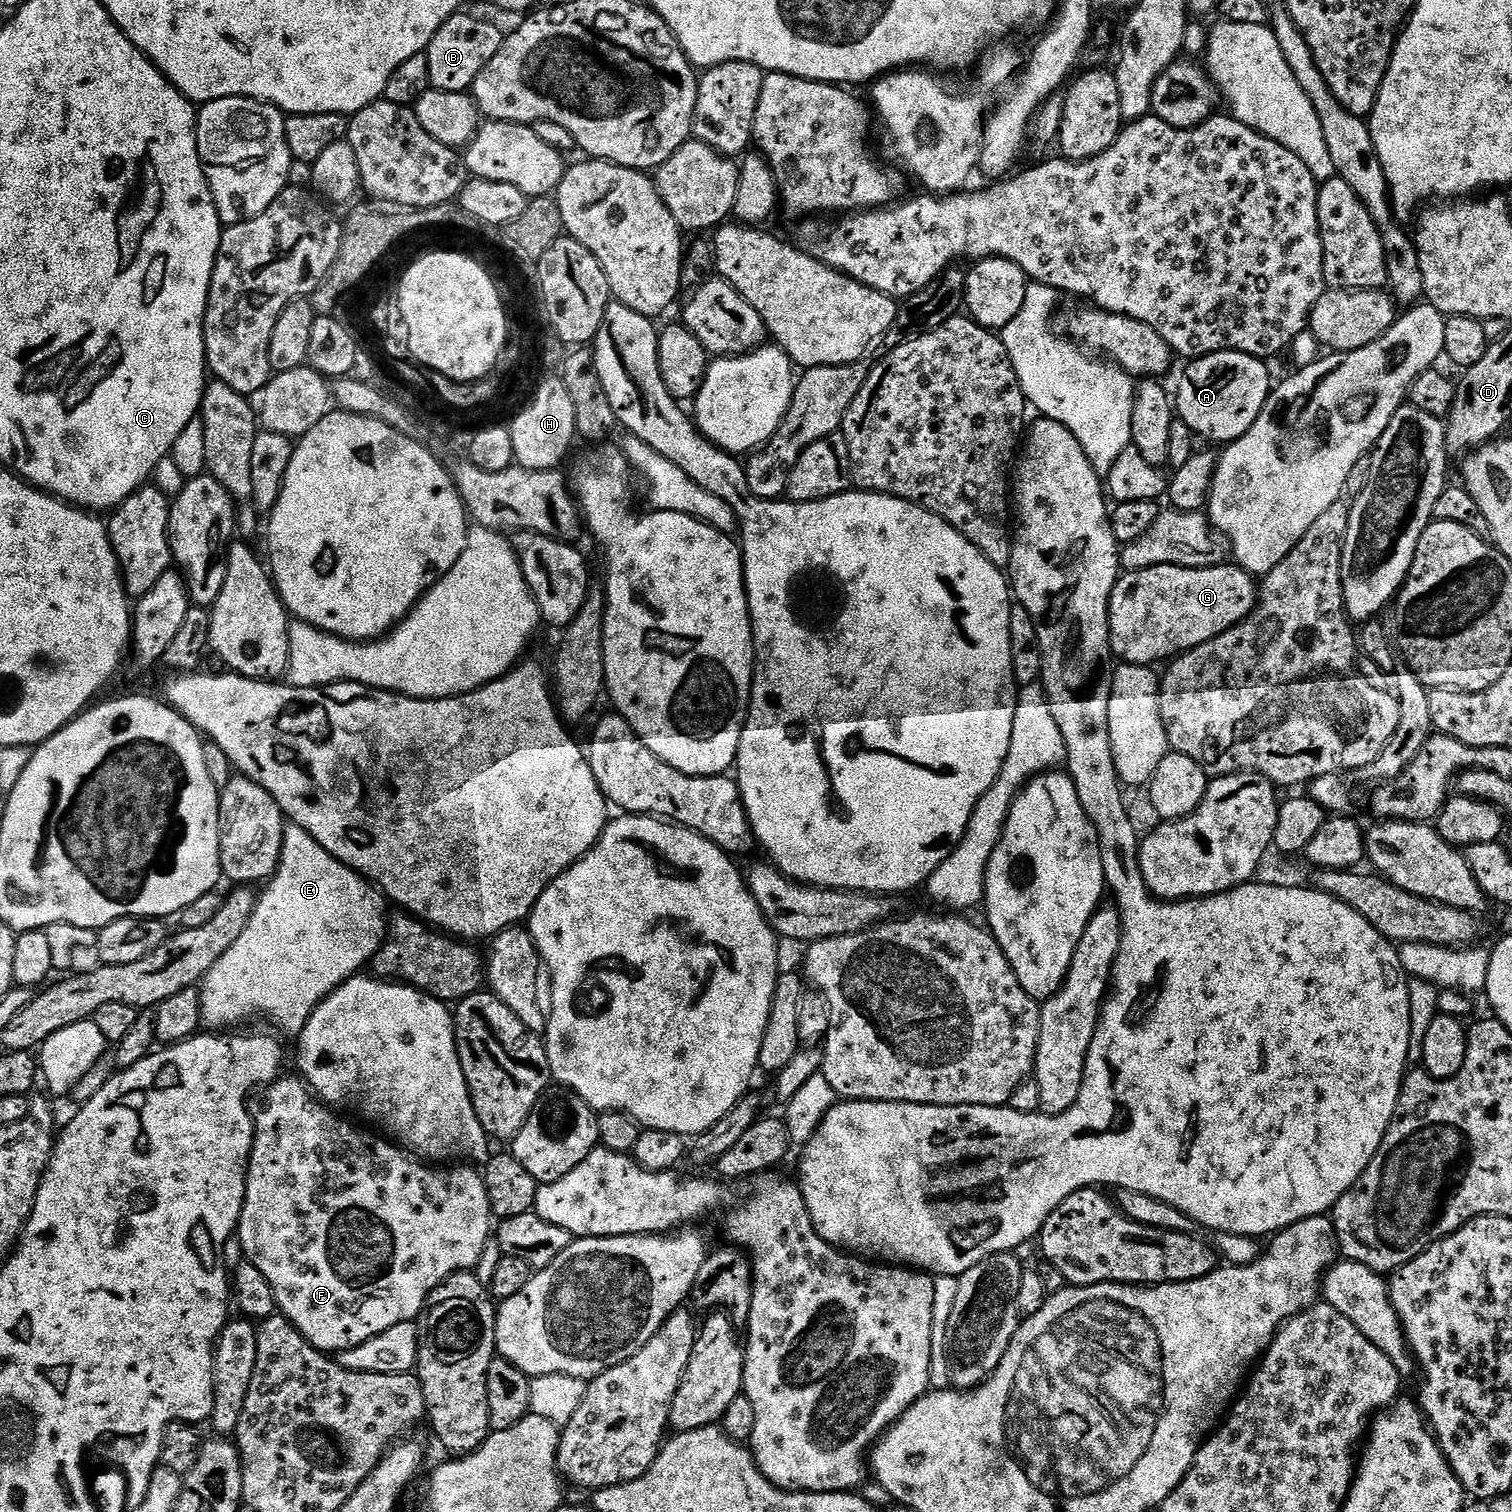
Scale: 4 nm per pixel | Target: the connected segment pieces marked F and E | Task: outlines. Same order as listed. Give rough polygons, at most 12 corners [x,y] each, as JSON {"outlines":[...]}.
{"outlines":[[[281,1075],[252,1112],[243,1259],[325,1354],[476,1268],[475,1167]],[[304,828],[199,985],[212,1030],[298,1034],[386,900]]]}

